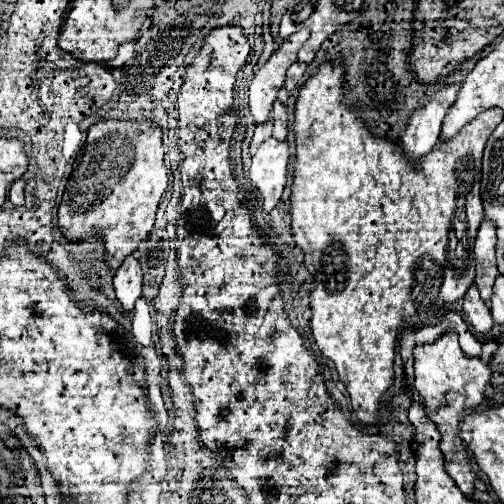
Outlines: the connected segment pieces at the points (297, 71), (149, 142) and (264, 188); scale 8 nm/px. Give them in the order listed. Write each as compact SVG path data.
M295 62L295 64L287 70L285 90L287 90L289 94L299 86L299 82L301 82L301 80L303 80L303 76L305 76L305 70L307 70L307 64L301 64L301 62Z
M99 120L87 130L87 140L75 158L57 224L67 240L99 232L105 240L105 260L115 272L151 232L167 182L159 124L149 120Z
M267 138L257 154L251 160L249 176L257 190L263 196L263 208L271 212L279 202L285 182L287 182L287 162L289 162L289 146L287 142L277 142L275 138Z

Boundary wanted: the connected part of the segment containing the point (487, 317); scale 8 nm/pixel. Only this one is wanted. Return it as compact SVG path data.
M475 284L467 290L467 294L463 296L463 312L469 318L471 326L475 328L475 332L489 332L493 328L493 316L489 306L481 300L479 290L475 288Z

